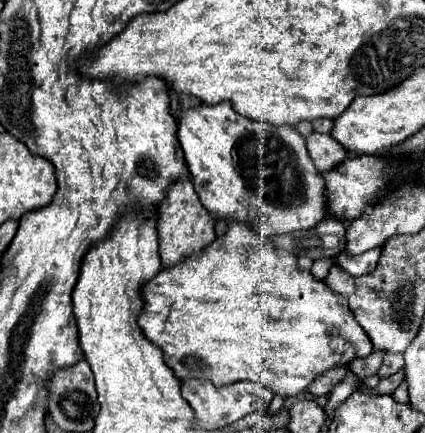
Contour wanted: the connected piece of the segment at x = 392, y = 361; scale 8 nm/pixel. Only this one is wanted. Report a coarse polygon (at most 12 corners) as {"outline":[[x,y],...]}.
{"outline":[[386,354],[378,376],[396,374],[404,368],[402,354]]}

